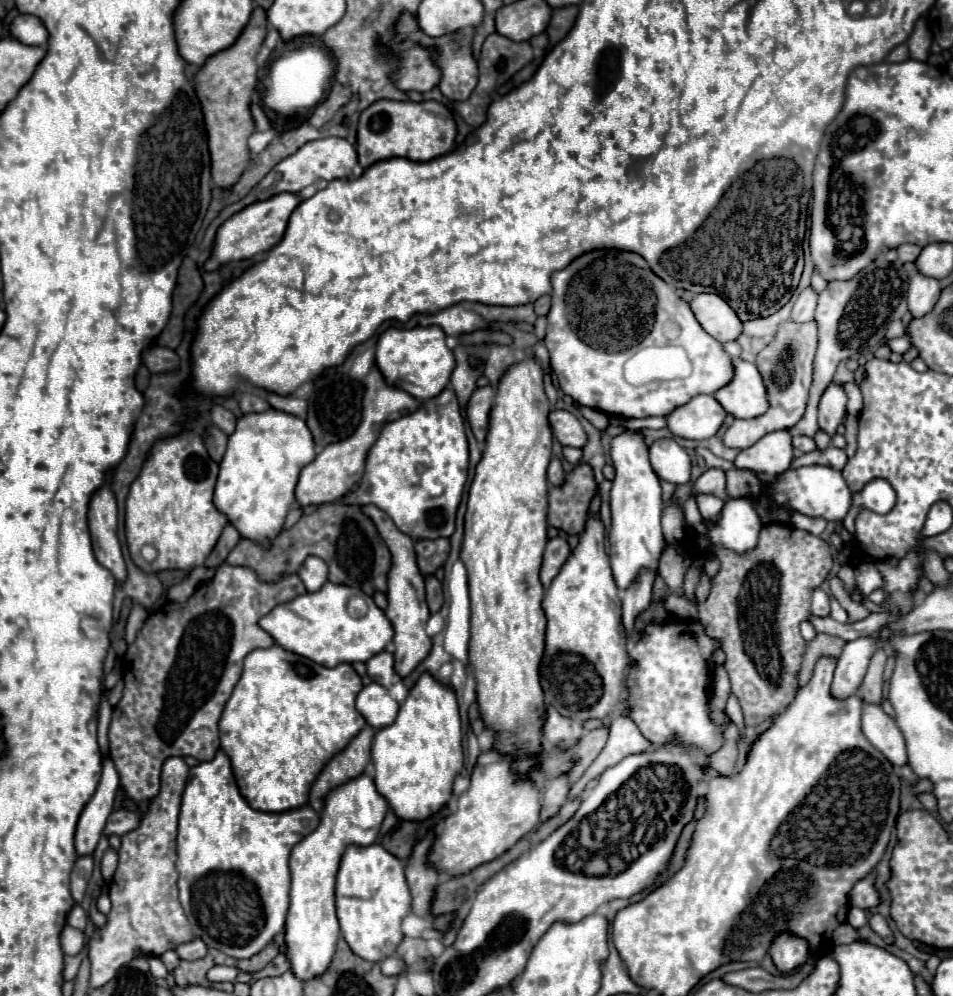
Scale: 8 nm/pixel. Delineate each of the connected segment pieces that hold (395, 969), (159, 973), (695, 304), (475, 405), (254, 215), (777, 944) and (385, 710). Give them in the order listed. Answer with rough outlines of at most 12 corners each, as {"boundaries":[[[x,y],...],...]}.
{"boundaries":[[[388,957],[380,963],[382,975],[400,975],[402,961]],[[148,957],[152,975],[164,979],[168,969],[160,961],[160,957]],[[700,293],[690,307],[720,343],[742,333],[742,321],[720,295]],[[490,385],[478,387],[466,417],[476,441],[482,445],[494,401]],[[280,193],[218,227],[204,269],[252,259],[284,237],[302,199]],[[784,933],[772,943],[780,975],[806,963],[808,943]],[[370,683],[356,709],[374,729],[388,727],[398,703],[388,689]]]}

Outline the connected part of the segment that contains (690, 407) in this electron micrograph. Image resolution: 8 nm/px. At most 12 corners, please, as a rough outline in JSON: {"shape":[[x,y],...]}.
{"shape":[[698,395],[666,419],[678,437],[708,439],[726,411],[714,395]]}

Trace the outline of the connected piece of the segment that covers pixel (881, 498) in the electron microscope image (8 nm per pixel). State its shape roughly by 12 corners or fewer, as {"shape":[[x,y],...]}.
{"shape":[[884,479],[870,481],[860,493],[842,525],[854,537],[854,519],[862,507],[892,509],[894,489]]}

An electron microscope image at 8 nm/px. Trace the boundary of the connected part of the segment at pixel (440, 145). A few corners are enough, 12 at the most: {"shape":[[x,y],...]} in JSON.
{"shape":[[438,101],[372,103],[358,119],[358,163],[430,161],[456,123]]}

